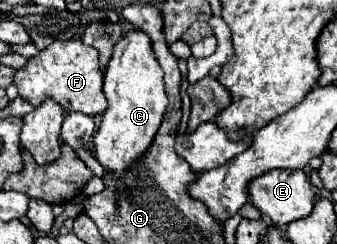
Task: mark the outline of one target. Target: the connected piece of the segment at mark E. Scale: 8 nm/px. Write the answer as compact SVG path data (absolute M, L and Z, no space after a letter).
M272 170L262 176L256 176L248 184L248 200L260 210L262 216L270 216L268 220L282 228L292 220L304 218L312 212L314 204L314 192L312 184L308 180L308 174L304 170Z

